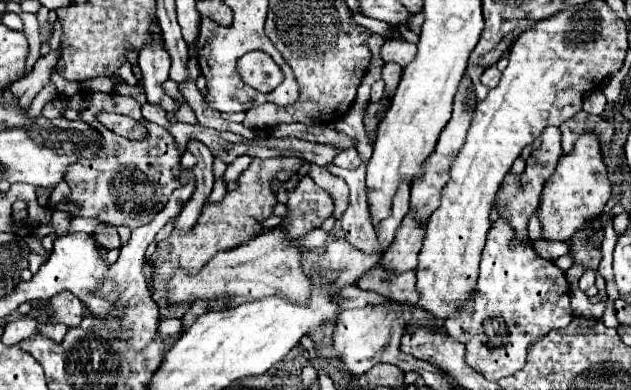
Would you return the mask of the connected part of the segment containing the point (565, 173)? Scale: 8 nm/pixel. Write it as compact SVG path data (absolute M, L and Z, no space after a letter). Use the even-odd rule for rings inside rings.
M584 132L576 140L572 152L562 154L558 160L558 166L550 180L546 182L540 198L540 222L544 230L546 240L564 240L568 242L582 226L598 218L612 194L608 176L606 176L606 166L600 154L600 142L598 134Z

